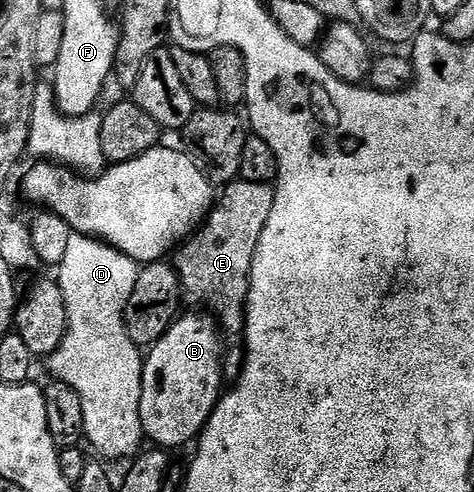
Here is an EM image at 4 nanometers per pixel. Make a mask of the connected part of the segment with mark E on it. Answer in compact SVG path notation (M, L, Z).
M237 178L221 191L224 192L221 195L219 192L208 218L175 252L174 266L180 279L183 302L193 303L196 306L193 308L203 309L213 316L225 336L240 337L244 333L244 312L254 253L258 249L262 229L266 229L270 209L274 209L276 189L266 183L251 183Z

